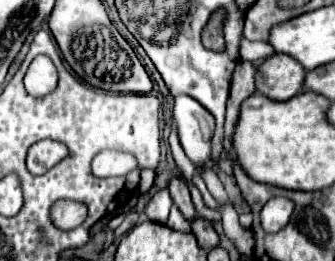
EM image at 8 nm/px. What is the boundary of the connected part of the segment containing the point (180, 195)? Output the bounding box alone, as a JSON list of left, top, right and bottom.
[168,174,196,220]

